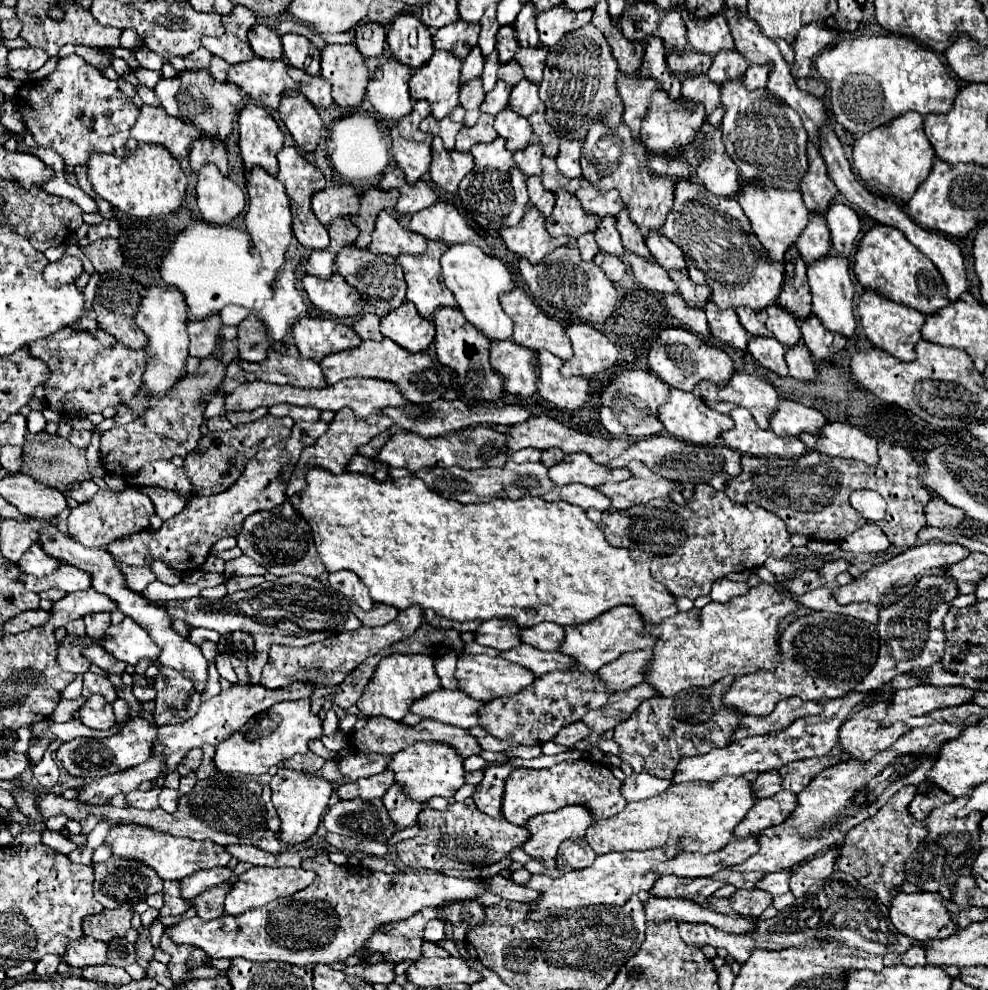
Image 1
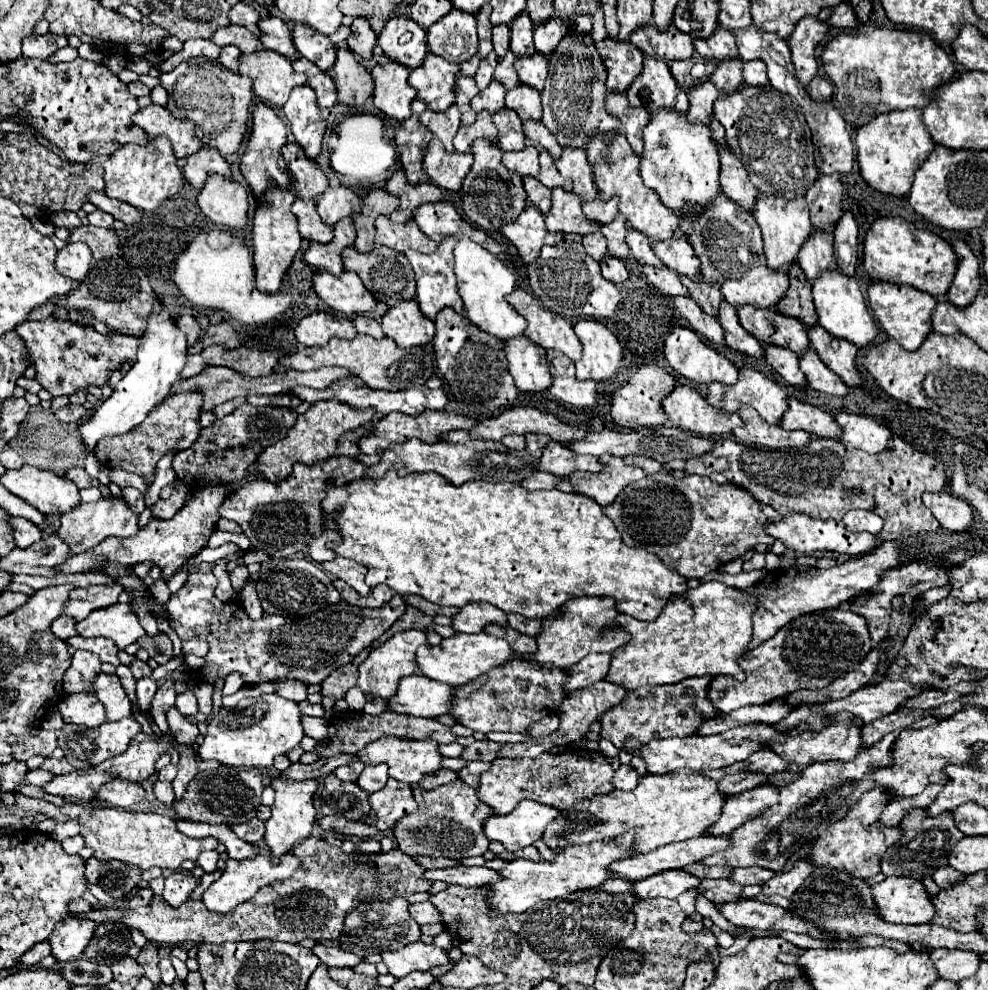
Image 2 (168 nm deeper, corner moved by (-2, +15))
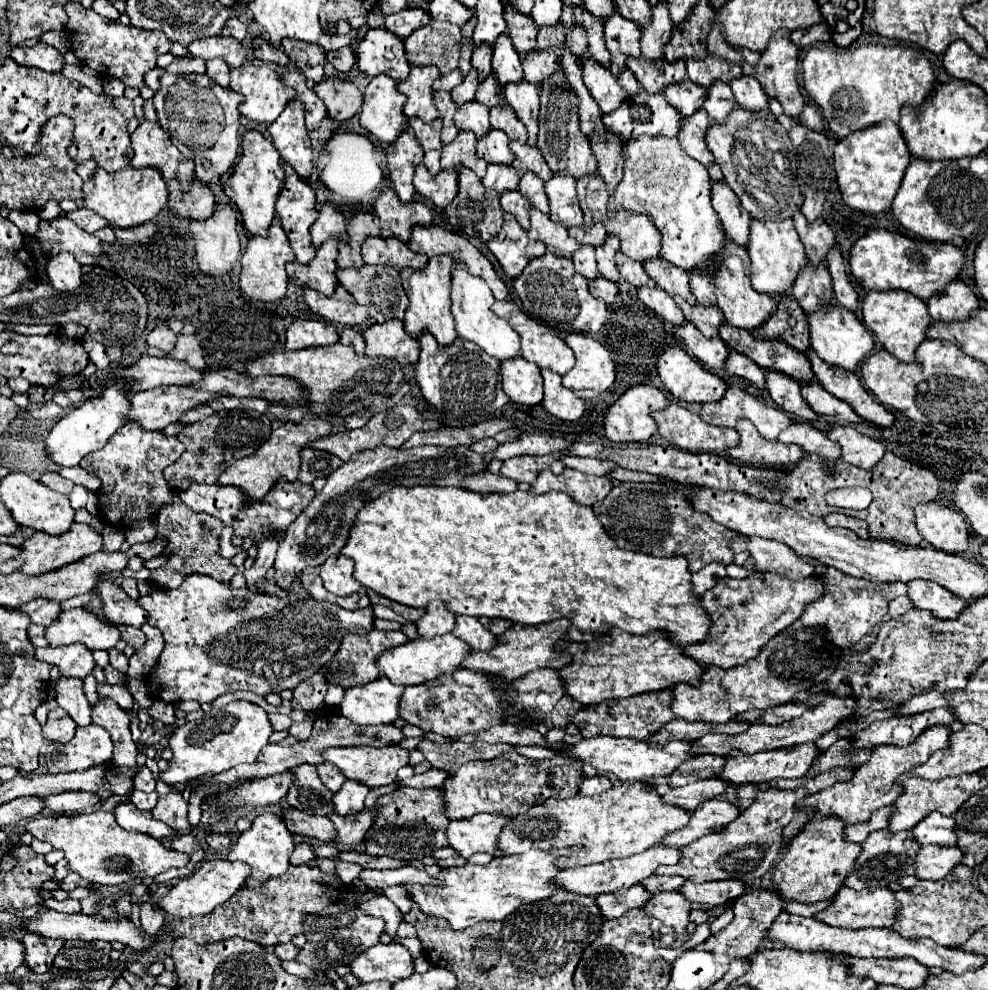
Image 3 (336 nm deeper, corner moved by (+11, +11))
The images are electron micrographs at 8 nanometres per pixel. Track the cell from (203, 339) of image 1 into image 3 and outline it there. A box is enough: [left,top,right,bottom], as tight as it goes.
[147,323,177,351]

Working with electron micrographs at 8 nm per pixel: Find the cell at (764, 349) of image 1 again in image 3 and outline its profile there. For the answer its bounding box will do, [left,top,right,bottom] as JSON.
[765,369,817,421]

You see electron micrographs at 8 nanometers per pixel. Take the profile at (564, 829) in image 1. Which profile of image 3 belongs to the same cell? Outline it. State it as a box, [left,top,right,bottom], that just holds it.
[447,813,515,859]

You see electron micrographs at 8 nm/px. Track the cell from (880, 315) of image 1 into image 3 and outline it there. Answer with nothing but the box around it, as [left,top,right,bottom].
[861,291,931,363]

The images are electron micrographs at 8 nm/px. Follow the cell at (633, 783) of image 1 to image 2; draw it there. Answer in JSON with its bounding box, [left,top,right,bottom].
[612,765,640,791]

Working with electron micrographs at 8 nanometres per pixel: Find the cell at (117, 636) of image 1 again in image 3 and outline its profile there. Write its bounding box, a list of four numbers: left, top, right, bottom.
[47,607,121,649]

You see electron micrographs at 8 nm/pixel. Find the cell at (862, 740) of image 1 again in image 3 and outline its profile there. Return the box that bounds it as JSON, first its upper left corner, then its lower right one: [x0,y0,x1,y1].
[721,743,821,785]

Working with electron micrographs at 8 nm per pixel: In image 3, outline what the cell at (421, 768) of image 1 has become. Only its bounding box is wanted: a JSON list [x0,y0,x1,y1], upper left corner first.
[325,747,409,789]

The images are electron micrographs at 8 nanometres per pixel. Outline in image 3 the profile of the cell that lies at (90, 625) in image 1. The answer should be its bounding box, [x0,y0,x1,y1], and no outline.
[19,599,63,627]

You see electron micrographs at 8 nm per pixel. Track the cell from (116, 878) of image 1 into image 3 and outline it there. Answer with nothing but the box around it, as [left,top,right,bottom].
[61,873,91,893]

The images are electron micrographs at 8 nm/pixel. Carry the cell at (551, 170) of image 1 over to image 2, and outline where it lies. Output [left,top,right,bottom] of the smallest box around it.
[538,151,572,191]

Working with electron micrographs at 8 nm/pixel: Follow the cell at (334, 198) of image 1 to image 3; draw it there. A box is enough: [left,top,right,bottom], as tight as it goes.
[311,203,347,247]

